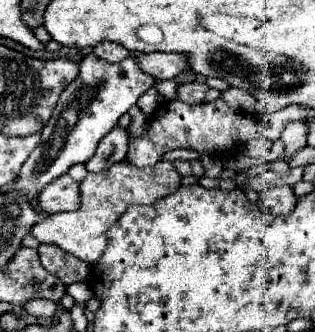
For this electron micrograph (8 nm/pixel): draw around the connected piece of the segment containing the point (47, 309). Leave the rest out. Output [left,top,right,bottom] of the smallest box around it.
[24,300,56,316]

